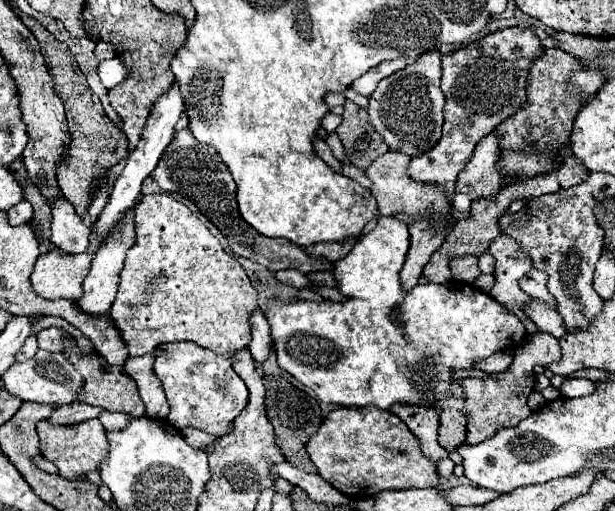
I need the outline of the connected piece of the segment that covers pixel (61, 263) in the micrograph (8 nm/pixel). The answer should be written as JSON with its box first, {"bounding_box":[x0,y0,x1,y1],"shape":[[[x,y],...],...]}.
{"bounding_box":[31,249,91,299],"shape":[[[59,249],[43,251],[31,275],[33,291],[43,299],[79,299],[83,293],[81,283],[91,267],[91,257],[89,251],[81,255],[63,253]]]}

